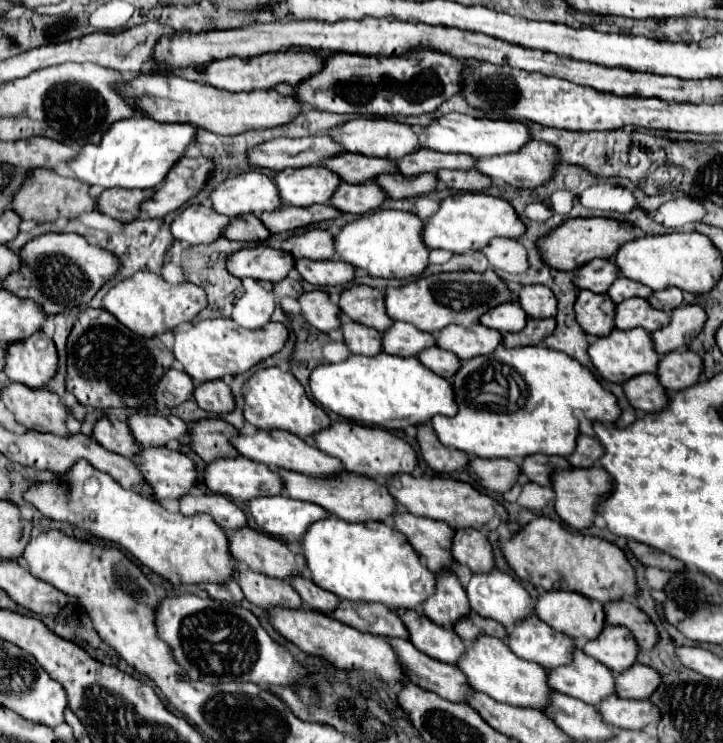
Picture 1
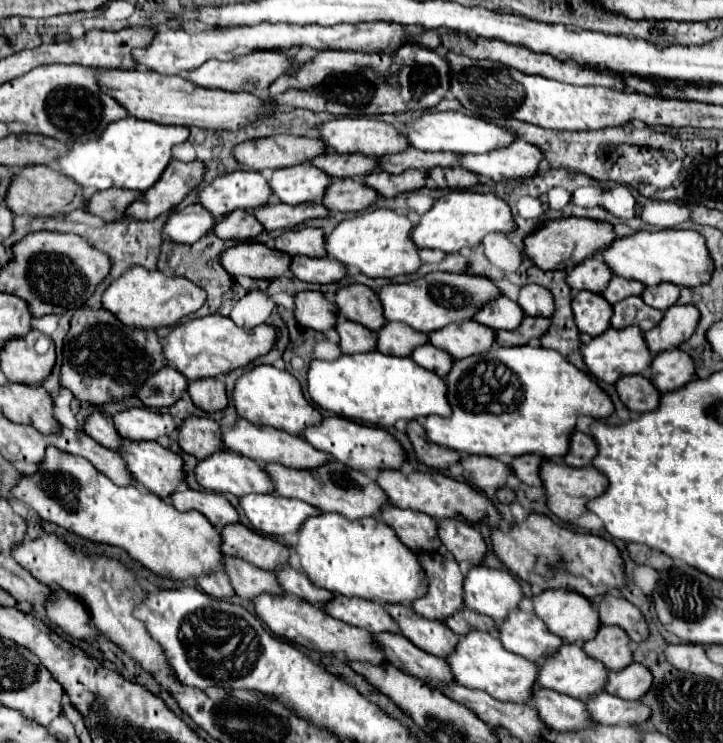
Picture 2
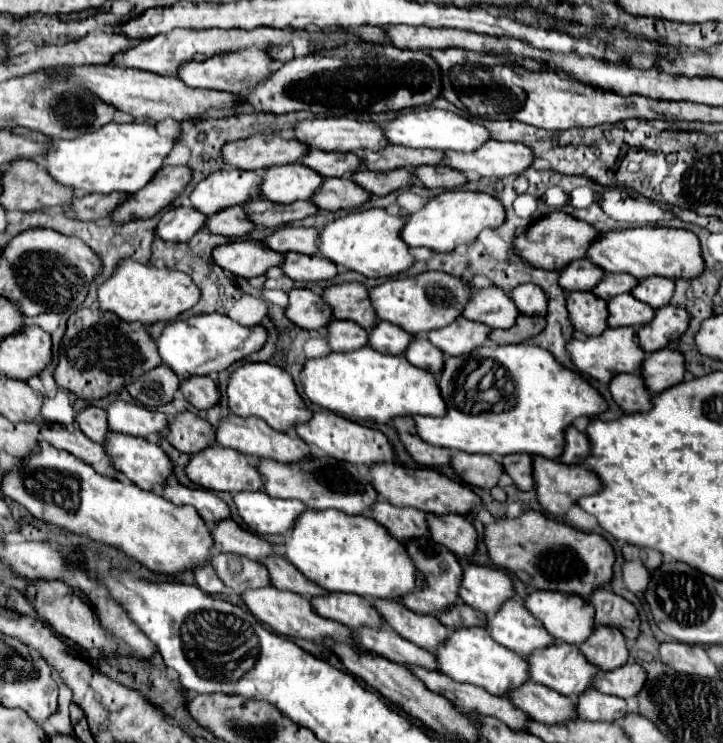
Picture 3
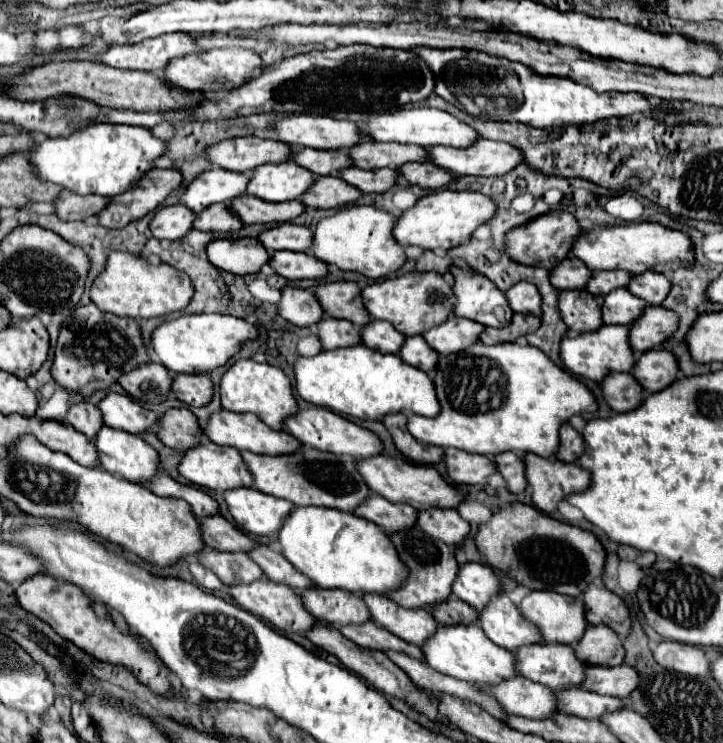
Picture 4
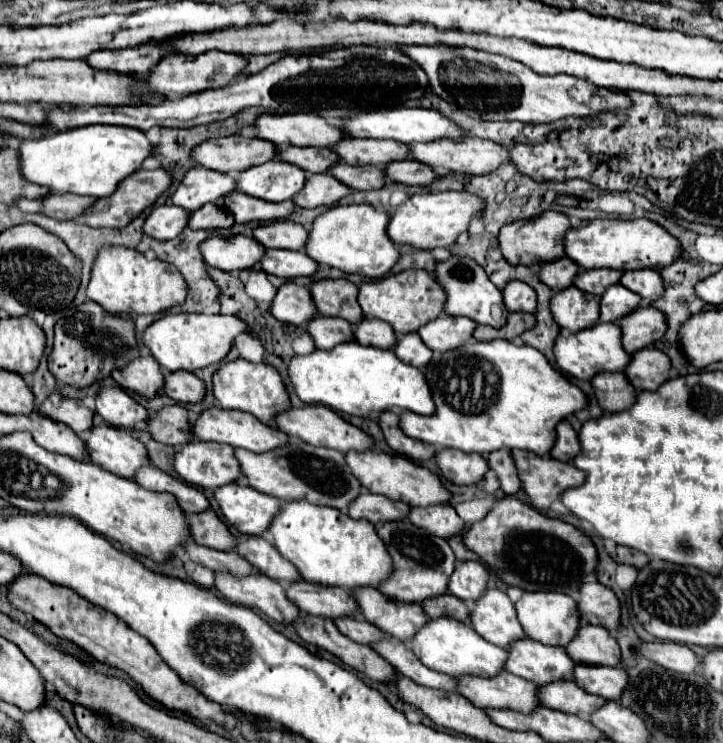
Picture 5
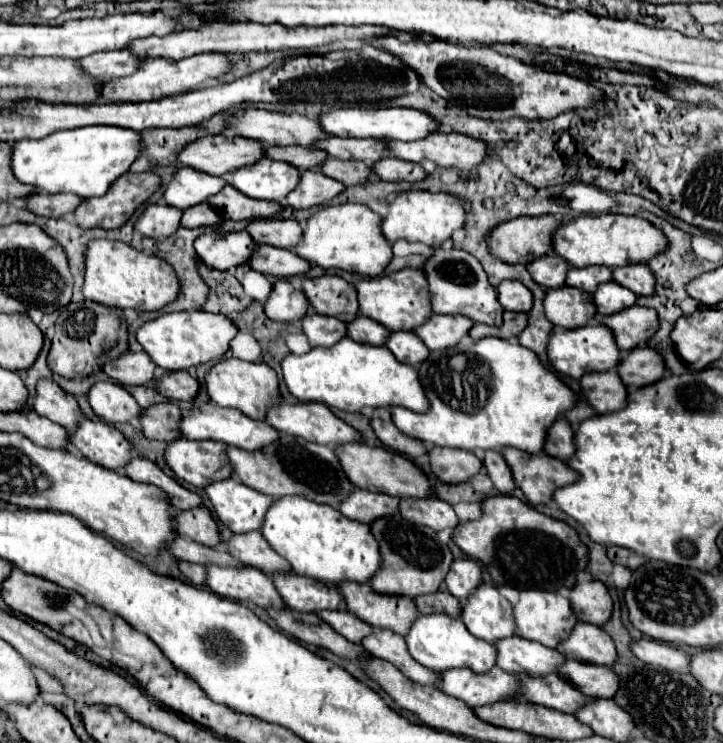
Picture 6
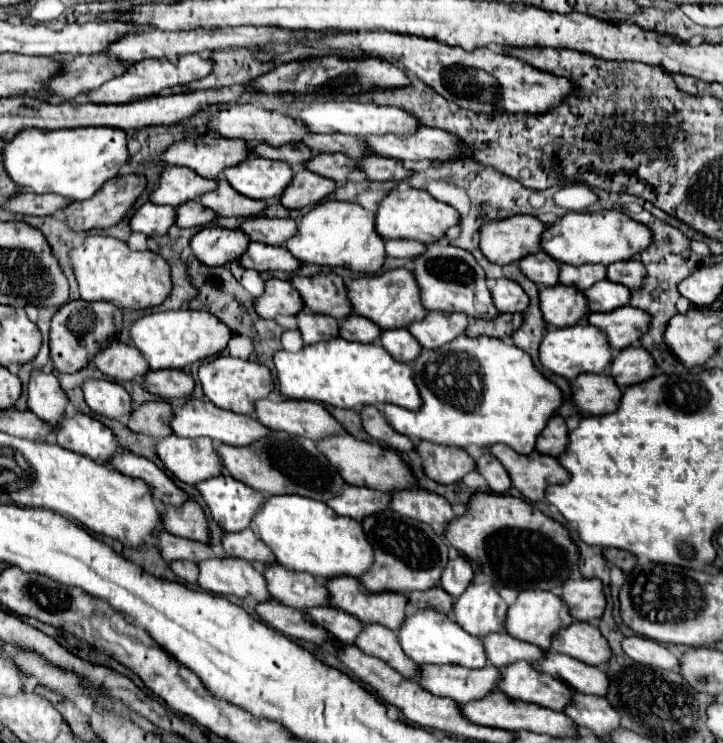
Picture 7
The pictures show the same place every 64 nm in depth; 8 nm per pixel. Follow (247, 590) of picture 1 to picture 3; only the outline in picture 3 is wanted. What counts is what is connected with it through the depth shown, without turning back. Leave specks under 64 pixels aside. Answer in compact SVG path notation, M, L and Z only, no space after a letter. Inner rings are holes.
M216 554L216 556L212 556L210 564L216 568L218 576L224 580L224 584L228 588L232 588L236 594L244 594L244 590L248 590L248 588L270 586L268 570L262 564L252 562L244 556Z

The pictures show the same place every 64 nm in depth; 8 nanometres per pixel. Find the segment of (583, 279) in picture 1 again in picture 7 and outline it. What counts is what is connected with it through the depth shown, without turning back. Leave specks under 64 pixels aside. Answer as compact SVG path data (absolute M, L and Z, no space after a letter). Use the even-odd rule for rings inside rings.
M546 252L526 256L524 260L518 262L518 266L538 286L554 286L554 284L558 284L560 264L556 260L552 260L552 256L548 256Z

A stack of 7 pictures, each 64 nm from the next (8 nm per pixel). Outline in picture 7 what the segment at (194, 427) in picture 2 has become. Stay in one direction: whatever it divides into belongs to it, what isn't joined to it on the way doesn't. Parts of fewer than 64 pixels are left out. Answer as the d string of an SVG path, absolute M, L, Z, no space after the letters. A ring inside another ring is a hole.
M148 402L138 406L128 420L128 428L138 434L146 434L152 438L164 438L172 434L170 420L174 416L174 410L168 402Z

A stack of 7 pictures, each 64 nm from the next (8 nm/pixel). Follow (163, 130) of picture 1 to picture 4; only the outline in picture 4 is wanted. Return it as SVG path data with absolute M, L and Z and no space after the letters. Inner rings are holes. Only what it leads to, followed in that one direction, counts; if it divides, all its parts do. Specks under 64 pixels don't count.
M96 124L68 138L46 138L30 150L30 162L38 178L54 182L76 194L118 196L134 188L156 158L166 152L166 142L156 138L148 128L124 124Z

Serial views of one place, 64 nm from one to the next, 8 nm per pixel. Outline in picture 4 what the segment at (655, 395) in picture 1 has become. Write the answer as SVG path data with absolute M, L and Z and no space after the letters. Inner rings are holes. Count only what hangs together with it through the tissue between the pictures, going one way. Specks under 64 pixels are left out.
M610 372L604 378L602 394L614 412L630 412L632 408L638 408L644 398L644 390L640 390L638 380L632 374L622 372Z

